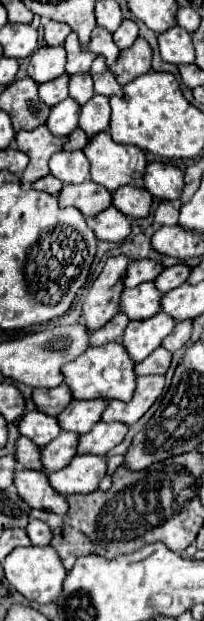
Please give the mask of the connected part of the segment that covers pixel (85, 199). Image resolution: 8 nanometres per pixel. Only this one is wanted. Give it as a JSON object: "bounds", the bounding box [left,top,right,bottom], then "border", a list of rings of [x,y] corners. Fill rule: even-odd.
{"bounds":[59,181,111,217],"border":[[[85,181],[81,185],[63,185],[59,193],[59,207],[77,207],[85,217],[95,217],[111,207],[111,193],[93,181]]]}

